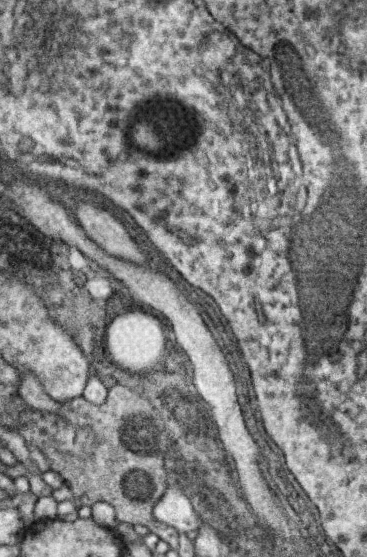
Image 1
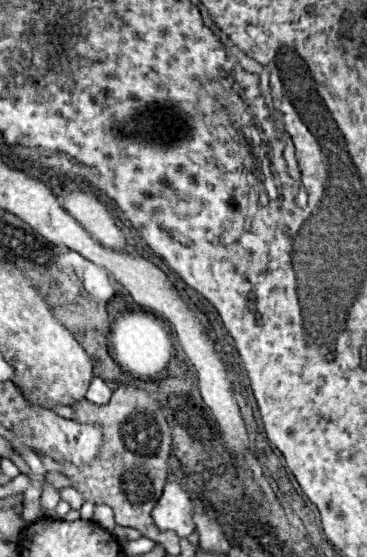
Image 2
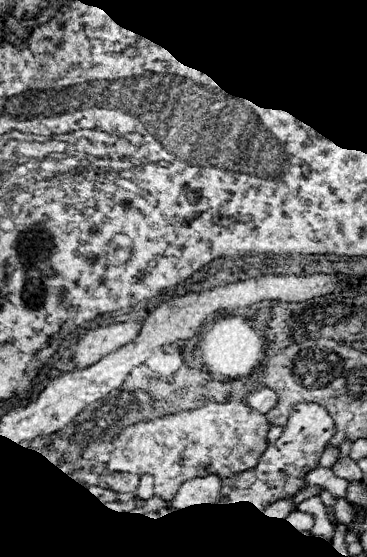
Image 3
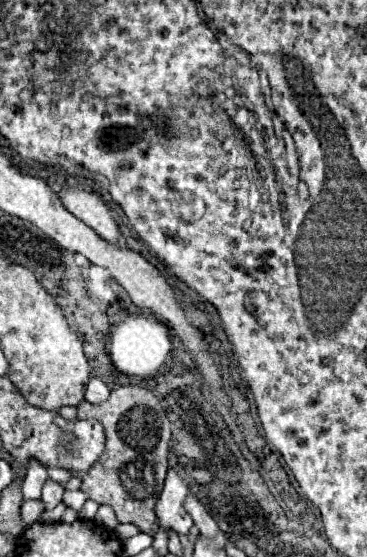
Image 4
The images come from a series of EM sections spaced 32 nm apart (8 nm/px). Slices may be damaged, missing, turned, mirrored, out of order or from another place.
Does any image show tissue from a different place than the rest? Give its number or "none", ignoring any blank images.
none

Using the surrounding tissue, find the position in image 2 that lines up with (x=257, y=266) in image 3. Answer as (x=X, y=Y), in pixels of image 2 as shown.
(x=223, y=352)

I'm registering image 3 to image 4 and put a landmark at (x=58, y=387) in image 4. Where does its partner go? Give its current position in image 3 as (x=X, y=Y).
(x=246, y=435)

